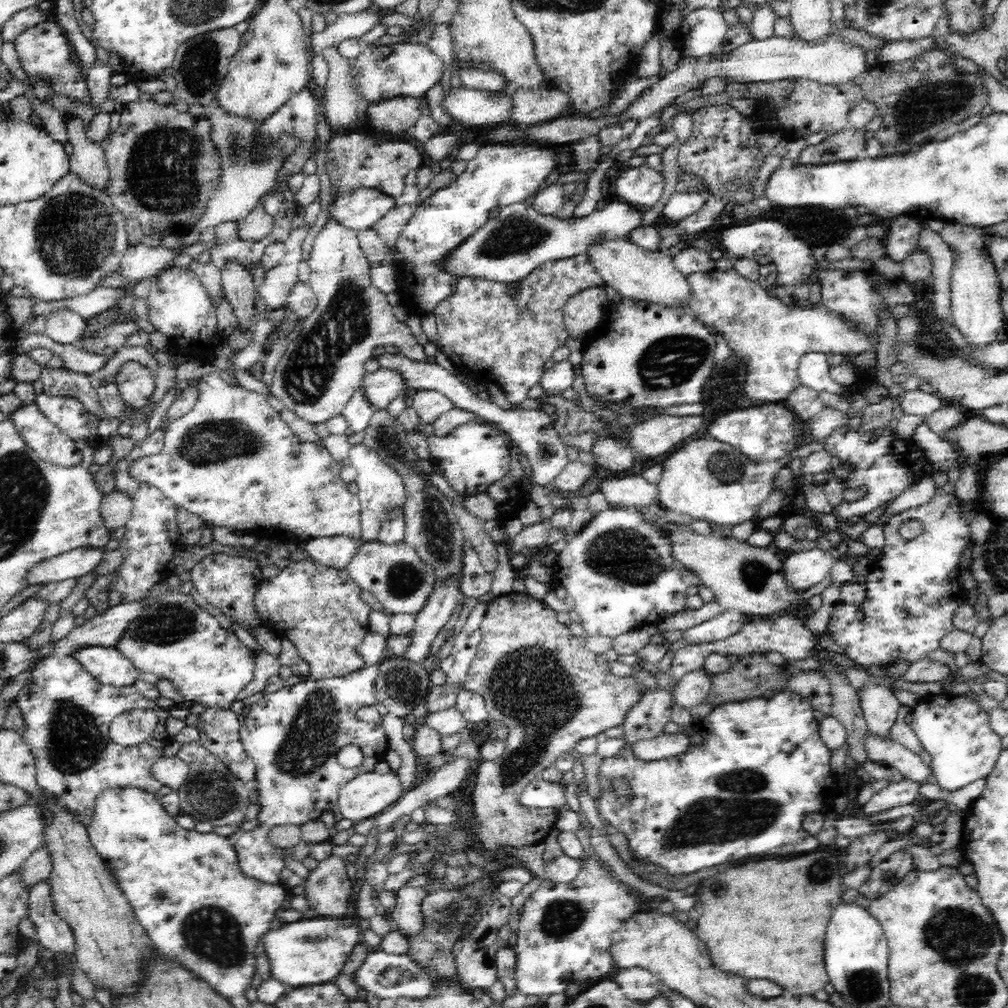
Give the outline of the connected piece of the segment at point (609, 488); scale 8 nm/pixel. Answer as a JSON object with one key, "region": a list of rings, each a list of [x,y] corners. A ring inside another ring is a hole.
{"region":[[[642,475],[604,478],[599,489],[612,506],[639,510],[642,506],[660,505],[658,487]]]}

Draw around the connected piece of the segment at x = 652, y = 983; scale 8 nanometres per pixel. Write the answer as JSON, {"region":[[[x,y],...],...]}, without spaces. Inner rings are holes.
{"region":[[[644,968],[619,969],[614,982],[620,985],[626,997],[635,1001],[649,1001],[661,994],[664,984]]]}

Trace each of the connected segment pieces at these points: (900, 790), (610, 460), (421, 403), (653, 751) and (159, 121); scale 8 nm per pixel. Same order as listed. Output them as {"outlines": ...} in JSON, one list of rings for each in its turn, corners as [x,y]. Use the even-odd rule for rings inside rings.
{"outlines":[[[[902,780],[898,783],[890,783],[886,788],[874,794],[862,807],[867,816],[874,816],[878,812],[890,810],[890,808],[904,807],[916,800],[920,785],[914,781]]],[[[598,437],[592,450],[596,464],[612,472],[628,472],[630,468],[634,468],[636,456],[629,447],[622,445],[620,440]]],[[[419,390],[410,398],[409,404],[416,410],[419,420],[427,429],[429,425],[443,418],[451,410],[453,402],[437,390]]],[[[664,733],[648,740],[636,740],[636,744],[630,746],[640,760],[664,760],[686,752],[690,748],[690,740],[685,733]]],[[[151,98],[134,100],[124,104],[121,123],[102,142],[102,150],[109,167],[107,196],[124,215],[128,232],[128,244],[146,244],[150,248],[162,245],[165,236],[184,237],[189,229],[205,214],[213,182],[221,176],[216,147],[210,139],[212,123],[205,115],[194,116],[179,113],[174,104],[157,104]]]]}

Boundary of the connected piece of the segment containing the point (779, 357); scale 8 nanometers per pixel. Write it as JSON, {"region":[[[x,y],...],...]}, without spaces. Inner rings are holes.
{"region":[[[736,269],[728,271],[697,272],[686,276],[689,284],[689,300],[686,310],[708,327],[712,334],[724,335],[740,363],[746,364],[744,394],[760,402],[782,403],[798,386],[799,362],[804,354],[862,354],[875,352],[874,340],[864,338],[844,320],[840,314],[827,310],[802,308],[796,304],[784,304],[778,298],[770,298],[758,281],[742,277]]]}

